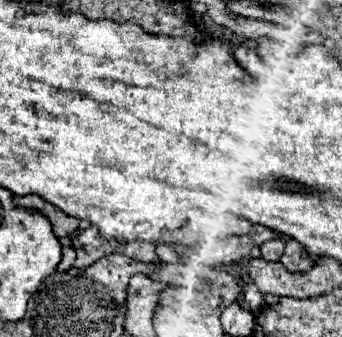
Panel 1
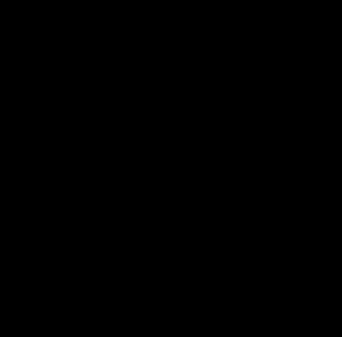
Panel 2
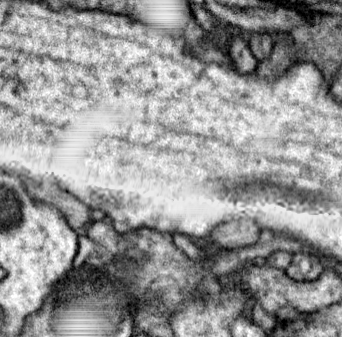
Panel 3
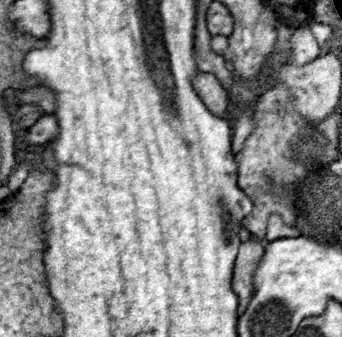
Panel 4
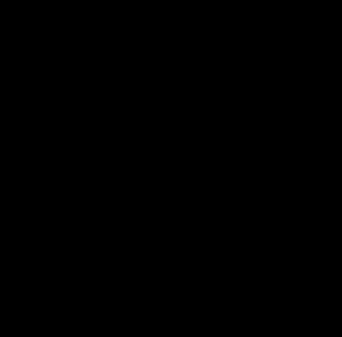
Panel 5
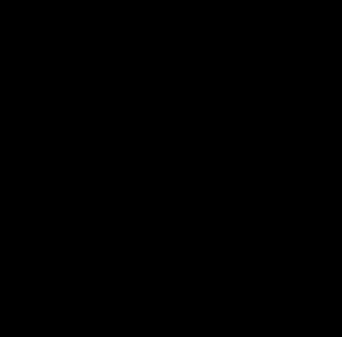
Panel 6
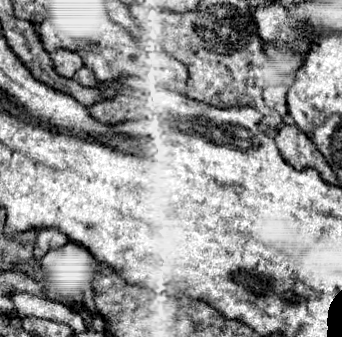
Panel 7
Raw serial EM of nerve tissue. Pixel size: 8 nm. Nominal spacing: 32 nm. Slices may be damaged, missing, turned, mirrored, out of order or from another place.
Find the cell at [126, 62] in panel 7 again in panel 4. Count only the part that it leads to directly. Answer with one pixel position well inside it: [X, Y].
[251, 39]

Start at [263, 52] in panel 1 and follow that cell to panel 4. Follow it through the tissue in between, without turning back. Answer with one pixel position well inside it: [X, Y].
[27, 113]

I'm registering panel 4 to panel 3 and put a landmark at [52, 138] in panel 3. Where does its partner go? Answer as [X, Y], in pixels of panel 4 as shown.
[182, 281]

